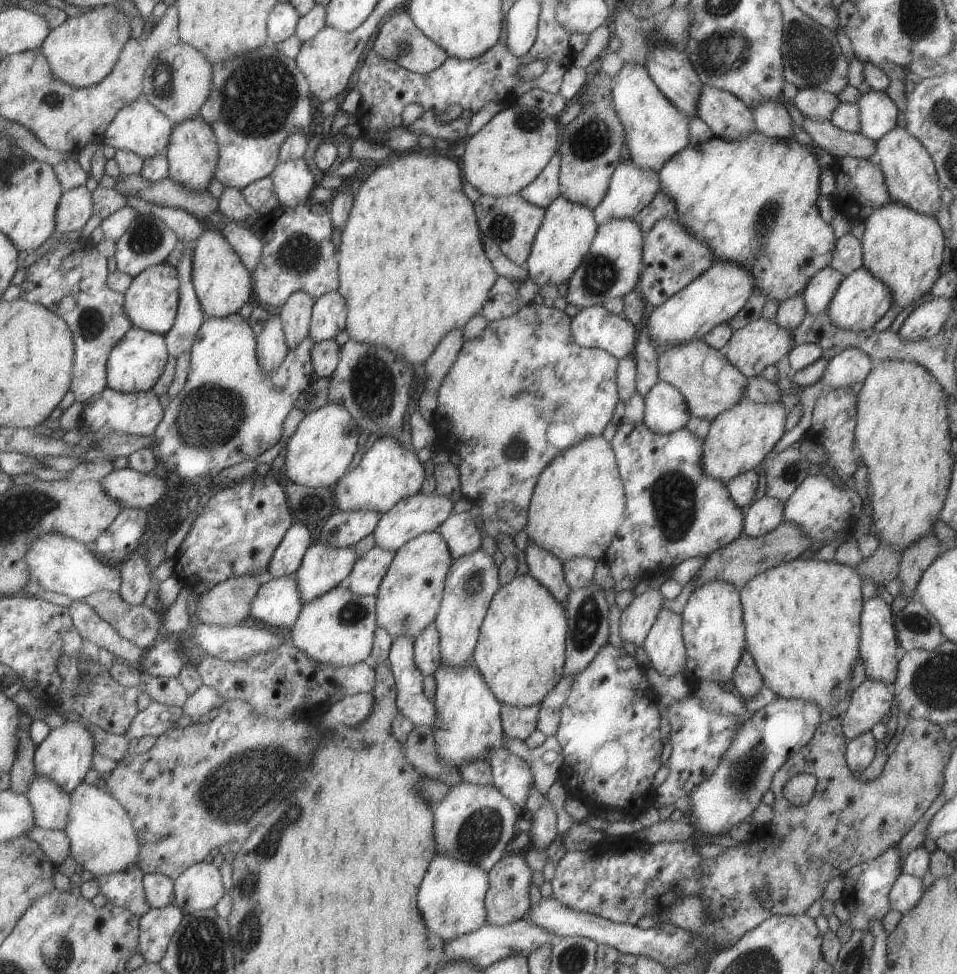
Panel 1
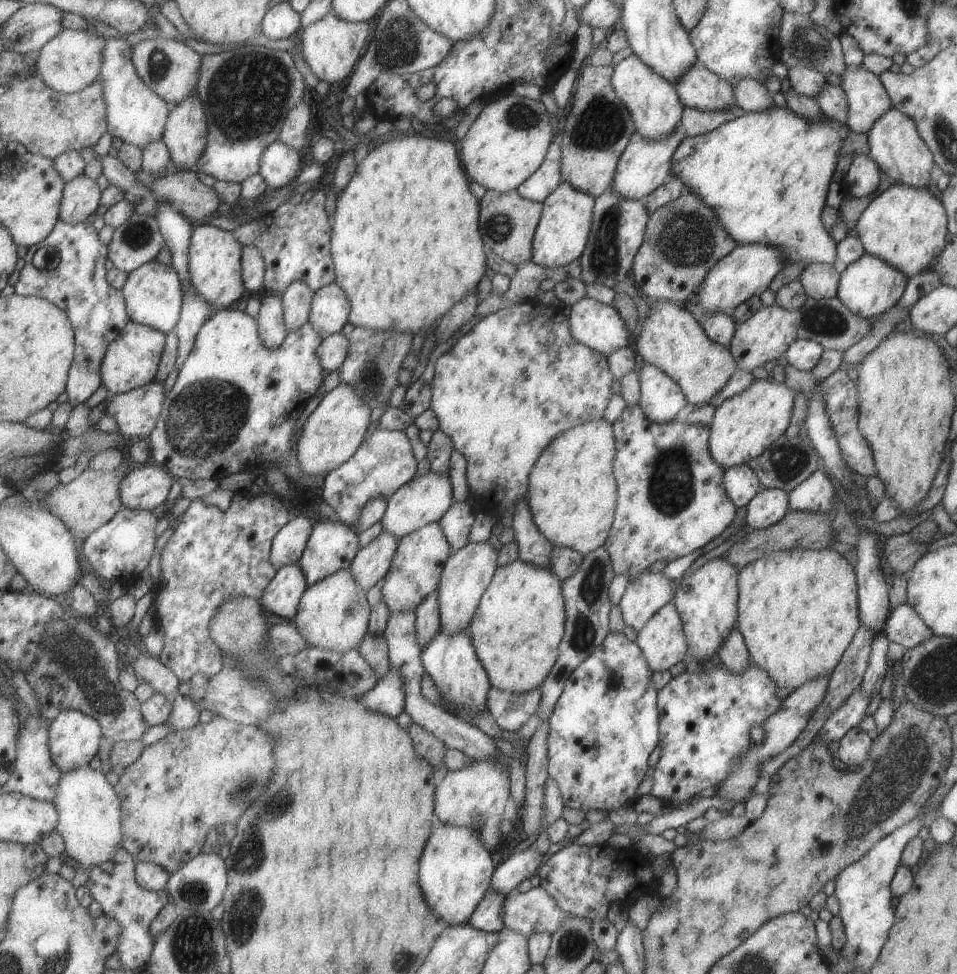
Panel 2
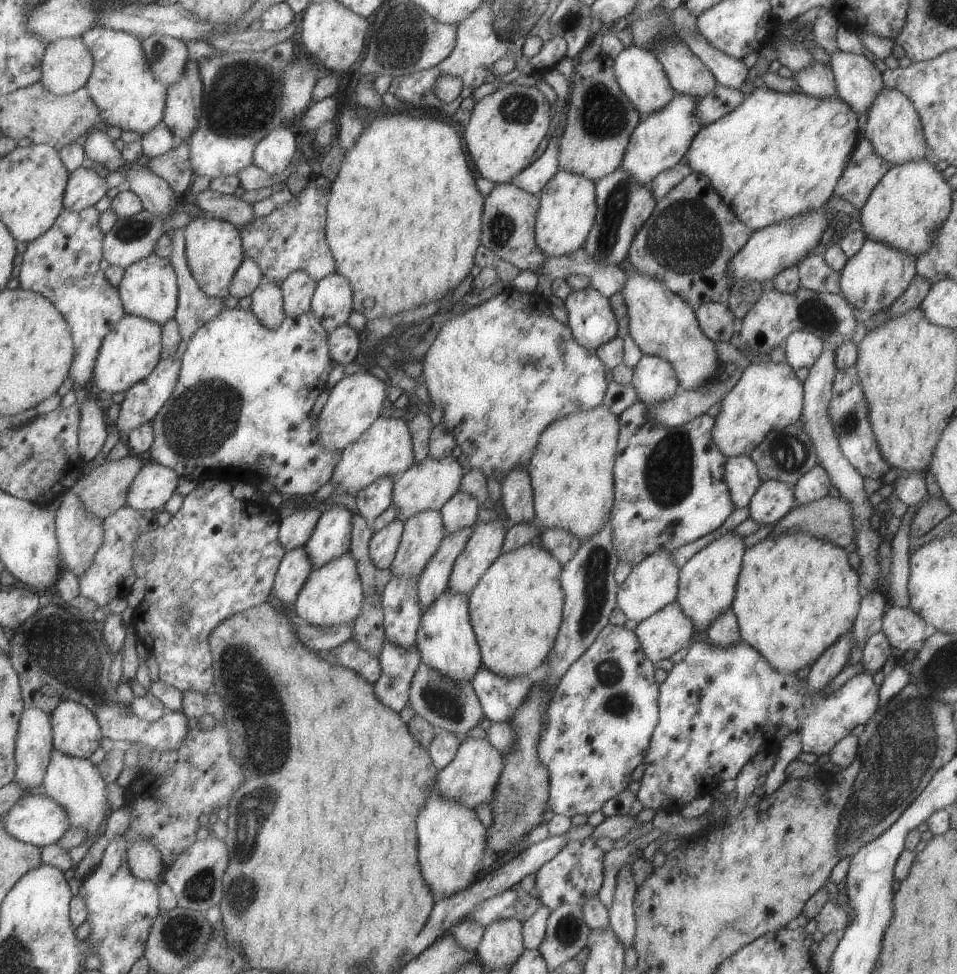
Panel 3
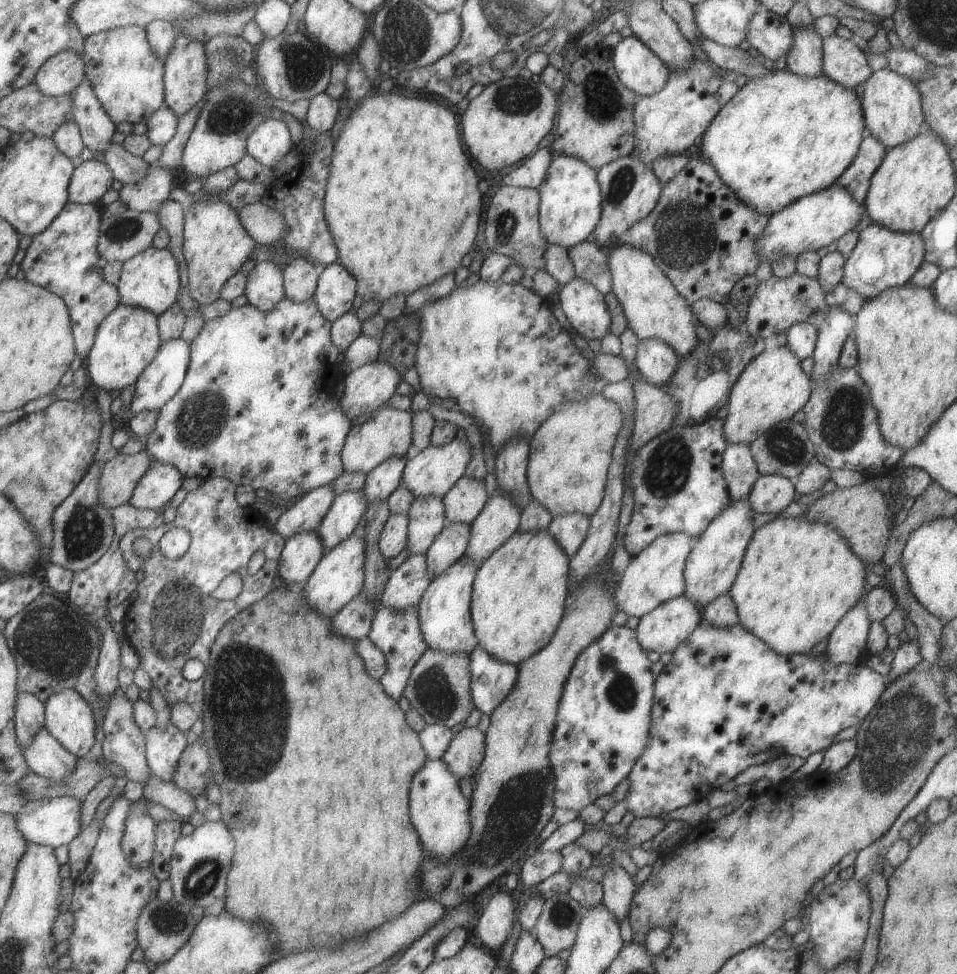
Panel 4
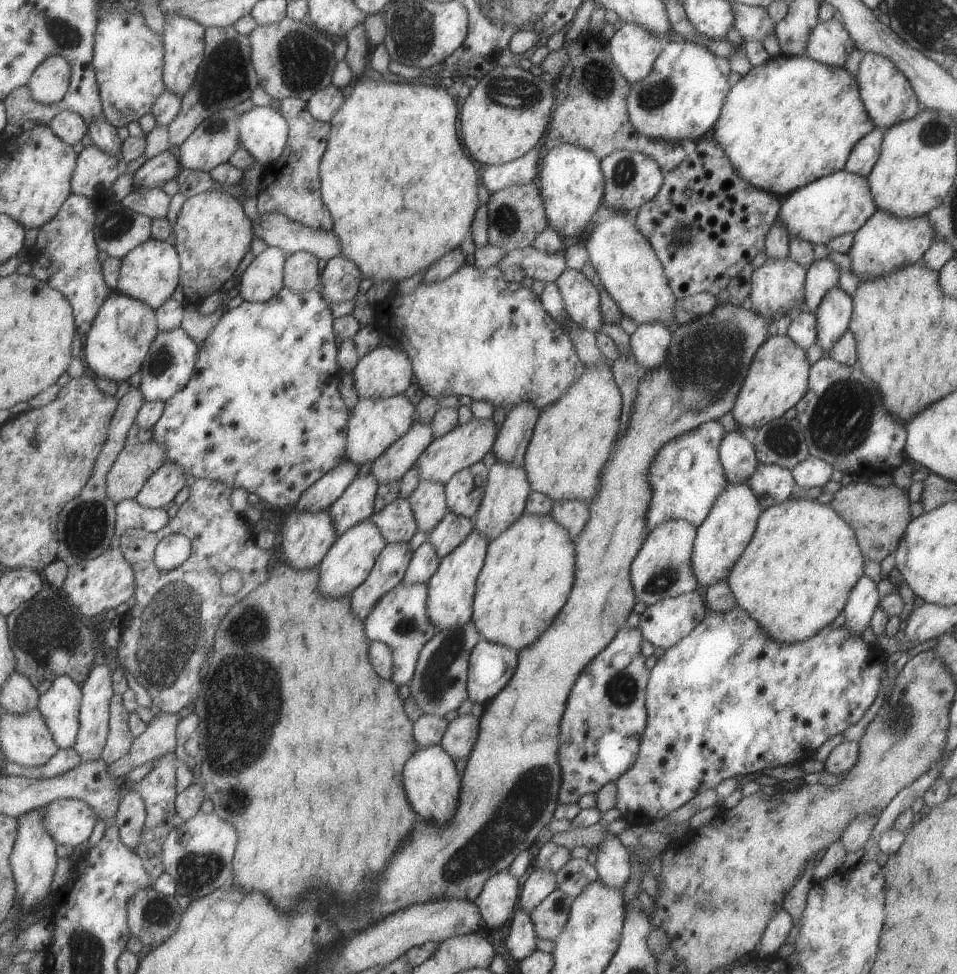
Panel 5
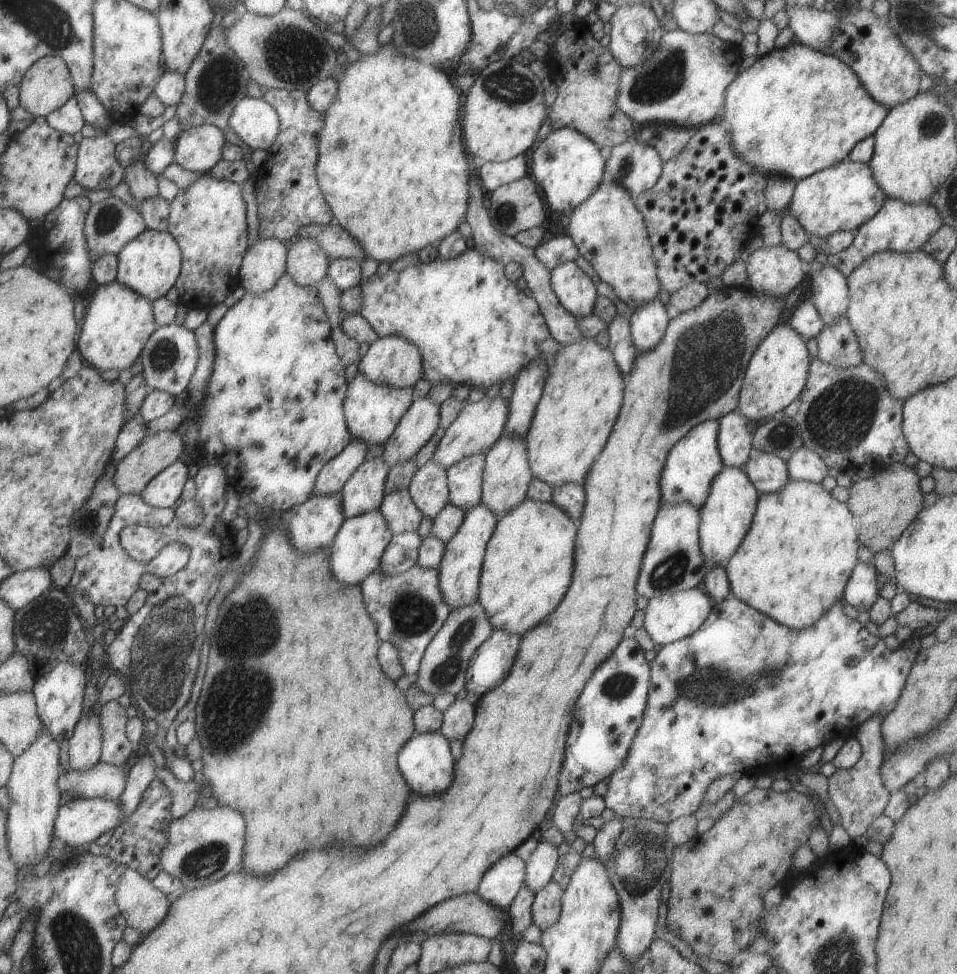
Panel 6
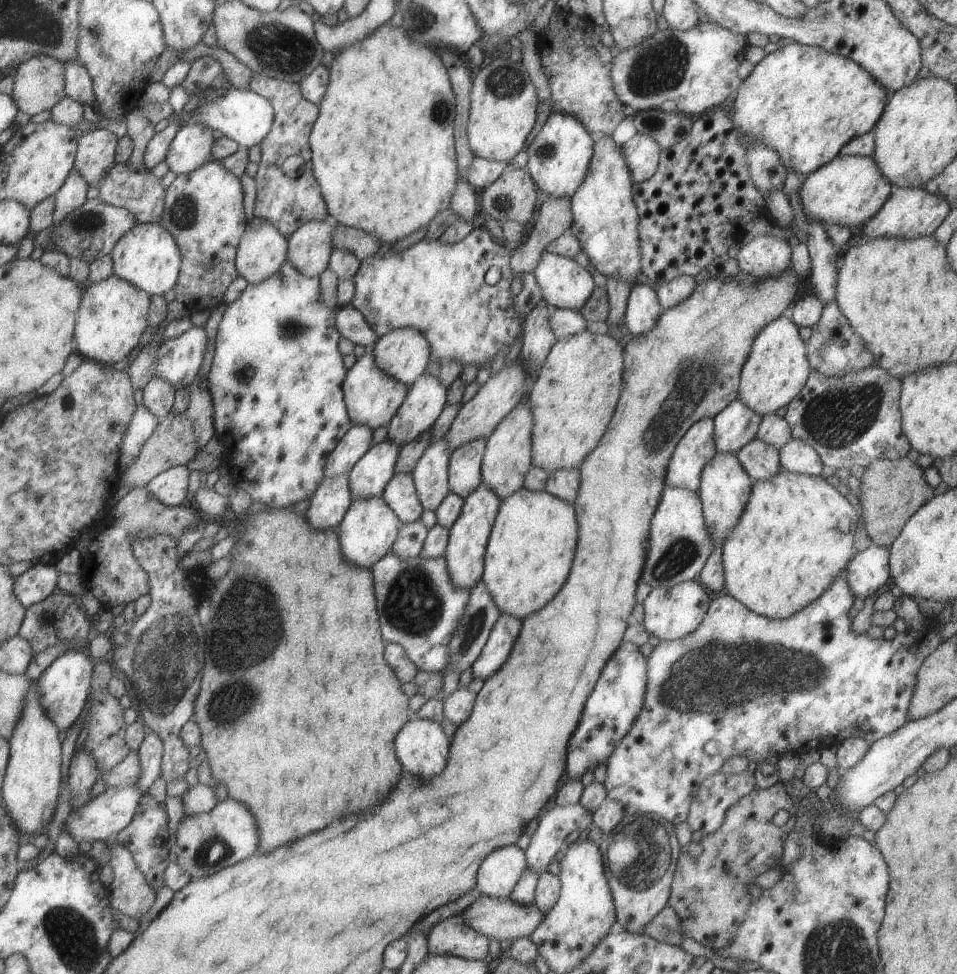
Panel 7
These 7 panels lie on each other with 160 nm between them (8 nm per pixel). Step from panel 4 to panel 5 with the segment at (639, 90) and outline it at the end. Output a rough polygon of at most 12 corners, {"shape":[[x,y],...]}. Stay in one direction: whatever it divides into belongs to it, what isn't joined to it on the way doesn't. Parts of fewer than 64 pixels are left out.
{"shape":[[623,22],[608,40],[629,84],[651,72],[665,43]]}

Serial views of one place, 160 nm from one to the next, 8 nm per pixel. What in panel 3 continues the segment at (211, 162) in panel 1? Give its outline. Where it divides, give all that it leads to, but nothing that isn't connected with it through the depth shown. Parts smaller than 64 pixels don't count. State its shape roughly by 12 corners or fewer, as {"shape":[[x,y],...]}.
{"shape":[[187,58],[166,87],[161,123],[178,141],[201,116],[203,82]]}

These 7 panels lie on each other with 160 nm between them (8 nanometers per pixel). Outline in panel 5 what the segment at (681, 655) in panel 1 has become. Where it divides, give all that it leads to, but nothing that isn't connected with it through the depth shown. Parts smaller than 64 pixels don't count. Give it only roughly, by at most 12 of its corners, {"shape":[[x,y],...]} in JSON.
{"shape":[[696,591],[646,606],[637,628],[668,649],[707,611]]}

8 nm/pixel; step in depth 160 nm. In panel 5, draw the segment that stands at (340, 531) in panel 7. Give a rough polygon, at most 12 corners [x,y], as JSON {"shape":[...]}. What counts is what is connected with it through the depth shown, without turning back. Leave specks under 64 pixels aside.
{"shape":[[370,519],[336,537],[317,590],[347,598],[386,542]]}

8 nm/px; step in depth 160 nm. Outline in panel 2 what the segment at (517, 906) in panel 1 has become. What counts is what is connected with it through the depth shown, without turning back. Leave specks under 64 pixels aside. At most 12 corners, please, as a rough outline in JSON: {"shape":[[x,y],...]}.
{"shape":[[488,889],[468,924],[483,932],[505,928],[506,896]]}

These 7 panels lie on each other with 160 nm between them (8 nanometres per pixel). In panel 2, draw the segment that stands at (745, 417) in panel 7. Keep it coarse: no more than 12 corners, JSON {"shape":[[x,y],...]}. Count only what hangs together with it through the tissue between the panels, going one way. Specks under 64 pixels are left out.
{"shape":[[747,465],[725,469],[725,494],[745,506],[761,487]]}

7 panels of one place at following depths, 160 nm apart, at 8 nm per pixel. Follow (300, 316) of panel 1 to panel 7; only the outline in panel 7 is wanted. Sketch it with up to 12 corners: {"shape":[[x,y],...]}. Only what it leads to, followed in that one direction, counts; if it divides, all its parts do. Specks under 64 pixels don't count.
{"shape":[[309,221],[288,236],[286,260],[303,276],[328,267],[335,222]]}

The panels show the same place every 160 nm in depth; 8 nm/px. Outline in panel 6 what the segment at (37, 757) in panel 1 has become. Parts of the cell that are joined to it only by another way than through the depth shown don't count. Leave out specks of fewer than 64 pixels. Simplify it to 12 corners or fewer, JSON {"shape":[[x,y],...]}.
{"shape":[[63,661],[34,681],[45,732],[68,740],[82,714],[84,667]]}

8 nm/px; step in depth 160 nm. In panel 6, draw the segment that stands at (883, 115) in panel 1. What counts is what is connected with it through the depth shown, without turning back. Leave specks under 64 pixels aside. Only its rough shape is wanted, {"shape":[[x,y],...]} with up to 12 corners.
{"shape":[[783,9],[799,44],[827,52],[836,11]]}

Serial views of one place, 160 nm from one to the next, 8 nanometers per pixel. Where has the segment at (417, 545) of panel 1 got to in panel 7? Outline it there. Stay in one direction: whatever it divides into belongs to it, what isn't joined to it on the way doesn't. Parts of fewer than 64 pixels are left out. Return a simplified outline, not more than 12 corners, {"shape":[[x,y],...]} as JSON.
{"shape":[[443,436],[410,472],[417,498],[434,512],[450,492]]}

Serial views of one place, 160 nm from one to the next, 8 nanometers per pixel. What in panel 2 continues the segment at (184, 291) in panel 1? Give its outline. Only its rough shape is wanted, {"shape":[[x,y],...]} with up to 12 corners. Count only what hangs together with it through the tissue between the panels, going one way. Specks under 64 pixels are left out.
{"shape":[[156,202],[164,245],[183,287],[190,284],[188,246],[193,223]]}

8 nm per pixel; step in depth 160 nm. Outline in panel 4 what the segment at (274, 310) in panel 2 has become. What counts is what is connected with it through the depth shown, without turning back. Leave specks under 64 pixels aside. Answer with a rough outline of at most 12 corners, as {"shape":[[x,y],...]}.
{"shape":[[253,265],[244,288],[247,303],[272,311],[284,297],[282,269]]}

